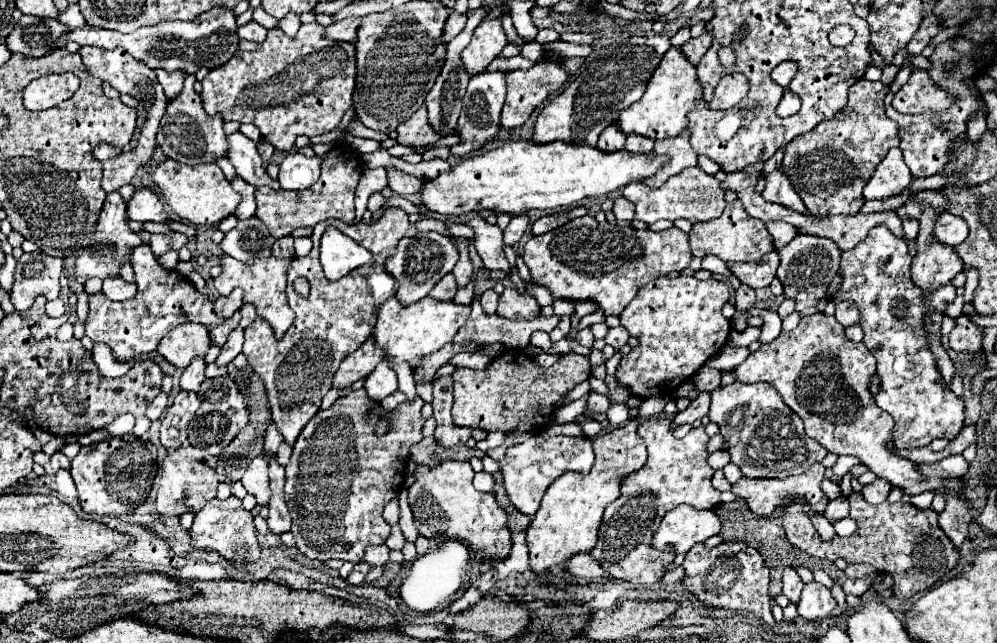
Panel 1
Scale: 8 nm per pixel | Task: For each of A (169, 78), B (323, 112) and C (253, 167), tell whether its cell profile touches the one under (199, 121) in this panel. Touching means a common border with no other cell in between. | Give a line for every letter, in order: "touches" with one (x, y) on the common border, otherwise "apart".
A: touches (181, 91)
B: touches (207, 113)
C: touches (227, 146)

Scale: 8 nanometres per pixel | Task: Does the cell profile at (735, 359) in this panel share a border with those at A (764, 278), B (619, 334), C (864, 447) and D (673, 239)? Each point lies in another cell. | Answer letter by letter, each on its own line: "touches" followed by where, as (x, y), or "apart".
A: apart
B: apart
C: touches (742, 362)
D: apart

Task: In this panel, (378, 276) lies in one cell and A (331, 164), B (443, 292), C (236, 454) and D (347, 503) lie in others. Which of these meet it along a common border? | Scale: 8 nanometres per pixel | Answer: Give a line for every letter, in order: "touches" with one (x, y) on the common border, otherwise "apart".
A: touches (336, 219)
B: apart
C: touches (263, 384)
D: touches (304, 426)

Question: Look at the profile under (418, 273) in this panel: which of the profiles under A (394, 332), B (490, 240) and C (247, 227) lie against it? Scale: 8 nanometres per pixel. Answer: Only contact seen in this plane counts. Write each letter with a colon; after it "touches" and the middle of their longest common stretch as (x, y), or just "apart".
A: touches (411, 303)
B: apart
C: apart

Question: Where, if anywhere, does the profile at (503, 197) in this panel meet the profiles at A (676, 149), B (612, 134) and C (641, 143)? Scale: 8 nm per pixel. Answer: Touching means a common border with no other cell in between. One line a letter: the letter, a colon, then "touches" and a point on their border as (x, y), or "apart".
A: touches (659, 167)
B: touches (608, 152)
C: touches (637, 152)

